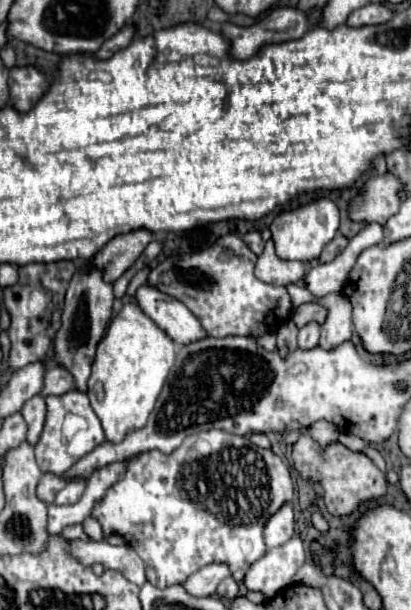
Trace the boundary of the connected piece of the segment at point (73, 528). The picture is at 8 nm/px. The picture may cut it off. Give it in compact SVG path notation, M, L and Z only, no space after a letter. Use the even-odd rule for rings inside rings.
M70 525L70 527L62 529L62 537L66 537L68 541L74 541L74 539L84 539L84 541L88 541L88 539L90 539L90 537L82 531L82 525Z

